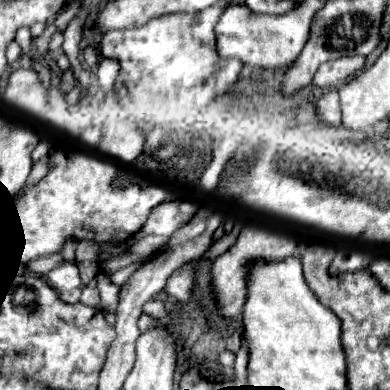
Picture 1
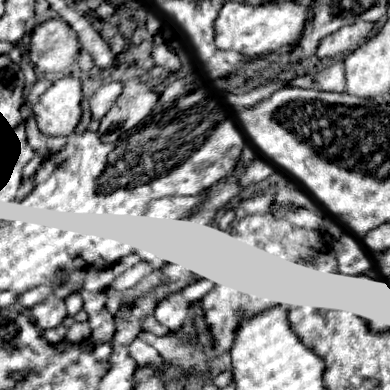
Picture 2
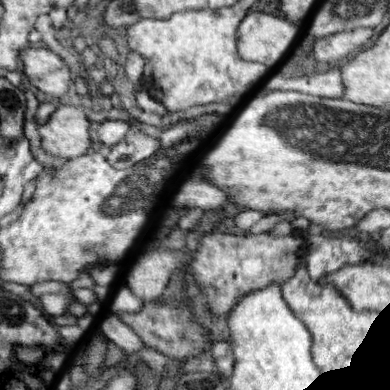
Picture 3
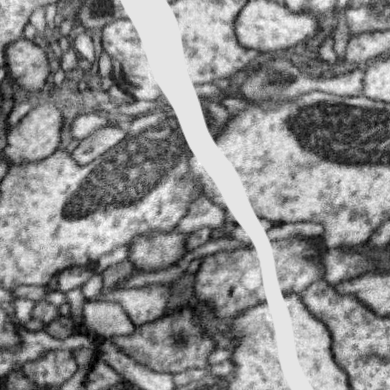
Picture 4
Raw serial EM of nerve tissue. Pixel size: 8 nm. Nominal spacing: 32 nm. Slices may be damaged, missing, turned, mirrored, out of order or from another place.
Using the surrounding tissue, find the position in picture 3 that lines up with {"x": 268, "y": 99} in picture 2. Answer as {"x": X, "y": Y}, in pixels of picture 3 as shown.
{"x": 261, "y": 101}

